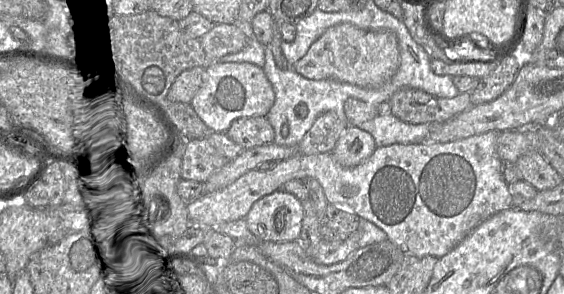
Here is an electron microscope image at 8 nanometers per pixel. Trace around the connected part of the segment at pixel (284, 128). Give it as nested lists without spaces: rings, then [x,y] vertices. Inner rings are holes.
[[[265,47],[264,73],[270,81],[274,93],[275,102],[267,114],[267,119],[274,129],[274,143],[286,147],[298,147],[305,134],[310,130],[315,120],[326,112],[334,112],[342,121],[348,123],[344,112],[344,104],[349,99],[359,100],[371,106],[379,106],[379,102],[392,97],[394,84],[391,78],[385,84],[376,88],[366,88],[334,79],[310,80],[298,74],[293,68],[282,70],[277,67],[272,51]],[[305,104],[308,108],[307,116],[300,119],[295,114],[295,107]]]

